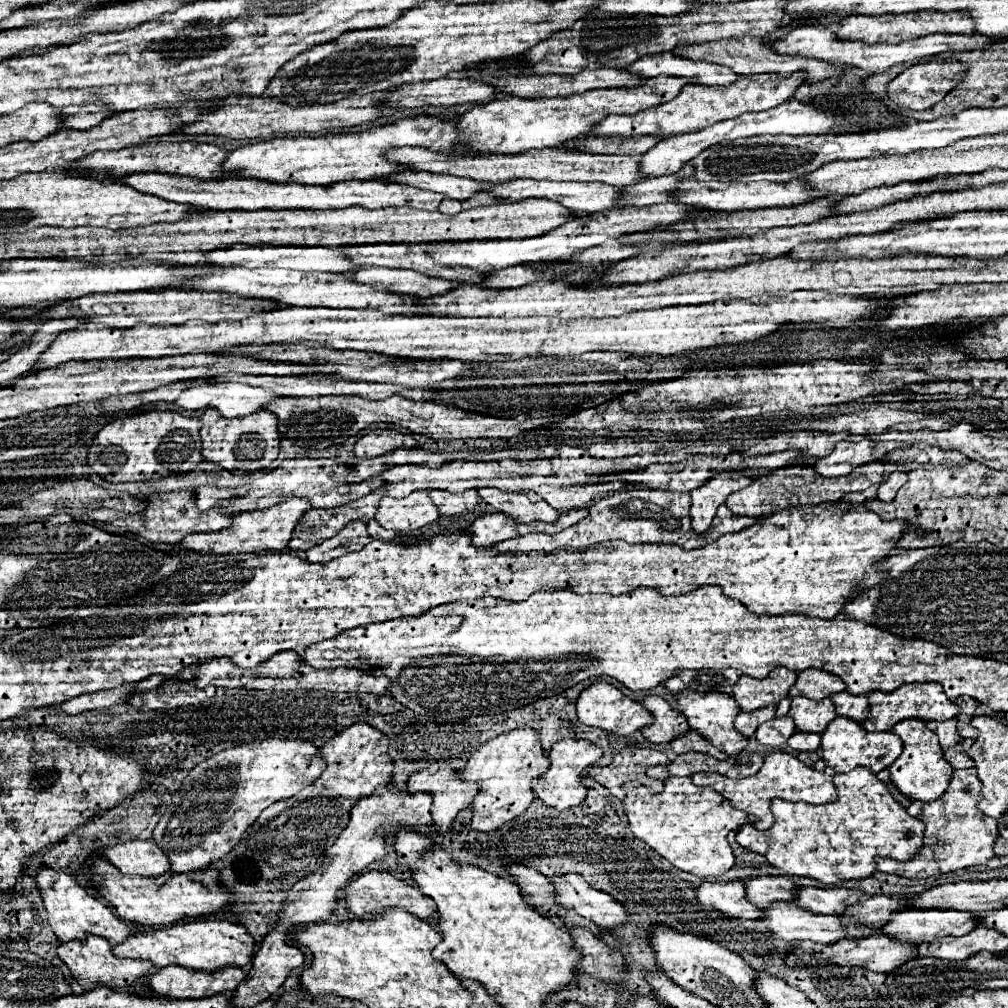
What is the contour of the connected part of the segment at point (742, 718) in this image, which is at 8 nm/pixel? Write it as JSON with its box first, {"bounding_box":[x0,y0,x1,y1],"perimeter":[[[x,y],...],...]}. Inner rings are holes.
{"bounding_box":[735,703,777,737],"perimeter":[[[771,703],[769,707],[761,707],[761,711],[751,711],[751,713],[741,711],[735,719],[735,729],[745,737],[753,737],[753,733],[761,723],[775,717],[775,709],[777,709],[777,703]]]}

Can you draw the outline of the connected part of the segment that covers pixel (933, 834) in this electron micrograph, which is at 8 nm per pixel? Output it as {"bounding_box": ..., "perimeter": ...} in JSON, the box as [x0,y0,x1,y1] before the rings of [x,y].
{"bounding_box":[877,769,999,879],"perimeter":[[[955,769],[949,789],[939,799],[931,803],[913,801],[907,809],[913,817],[925,819],[925,839],[919,853],[909,861],[883,861],[881,857],[877,857],[877,871],[893,873],[907,879],[927,879],[941,873],[987,863],[995,855],[993,841],[999,833],[997,823],[979,811],[979,797],[981,779],[977,777],[977,769]]]}

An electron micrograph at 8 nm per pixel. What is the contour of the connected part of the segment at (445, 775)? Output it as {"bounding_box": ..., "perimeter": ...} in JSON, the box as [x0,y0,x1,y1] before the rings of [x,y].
{"bounding_box":[407,765,479,835],"perimeter":[[[431,765],[427,769],[415,771],[407,781],[407,789],[411,793],[415,791],[431,793],[433,825],[437,827],[439,835],[447,835],[457,813],[471,805],[473,797],[479,791],[479,785],[461,781],[457,771],[453,771],[451,767]]]}

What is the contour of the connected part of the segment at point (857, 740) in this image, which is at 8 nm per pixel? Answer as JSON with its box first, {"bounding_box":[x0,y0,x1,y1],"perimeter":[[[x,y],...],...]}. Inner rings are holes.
{"bounding_box":[821,717,903,773],"perimeter":[[[835,717],[825,733],[823,733],[823,741],[821,741],[821,751],[823,751],[823,759],[825,763],[835,771],[835,773],[845,773],[851,771],[857,765],[869,767],[873,773],[879,773],[883,769],[887,769],[903,751],[903,743],[901,739],[897,739],[895,733],[891,731],[881,731],[881,733],[869,733],[865,731],[859,723],[853,723],[853,719],[845,719],[845,717]]]}

